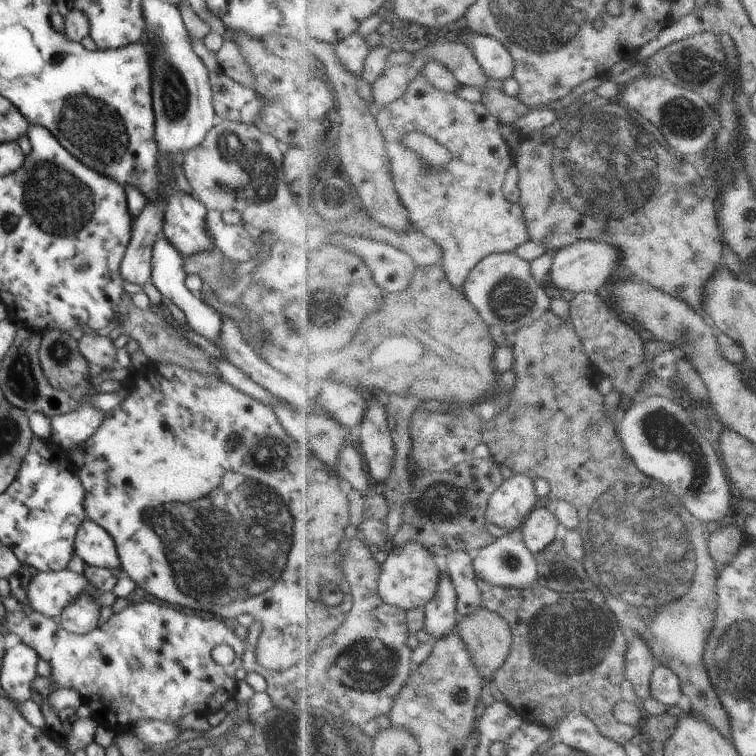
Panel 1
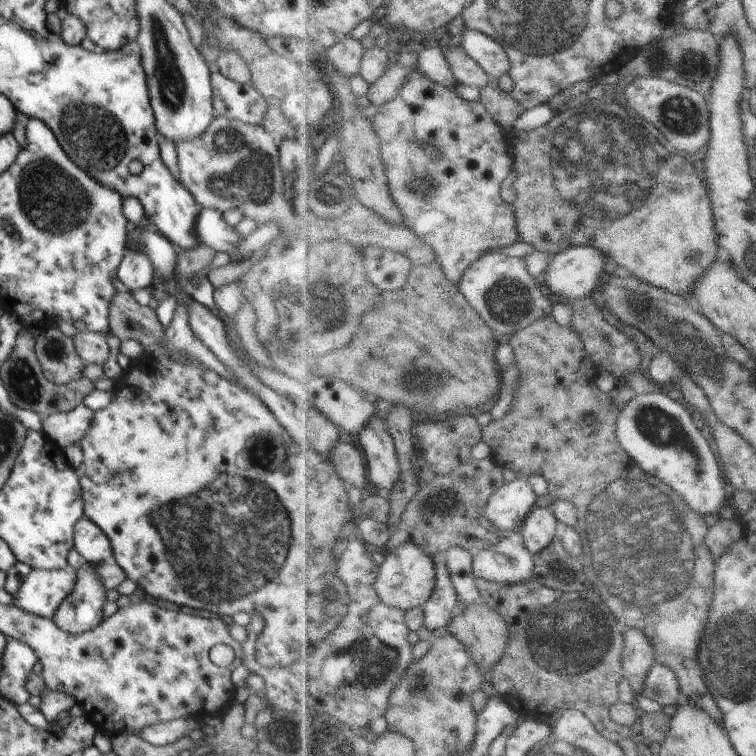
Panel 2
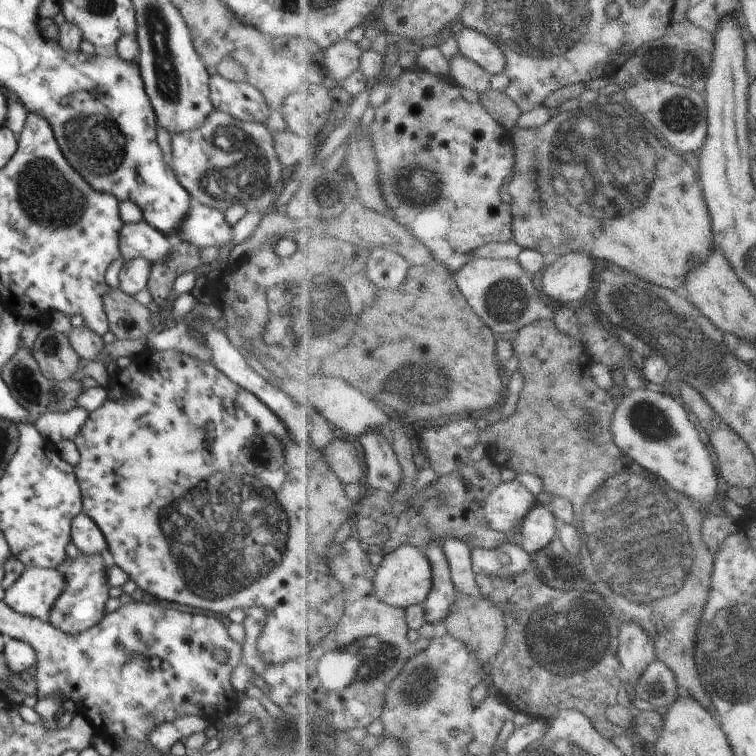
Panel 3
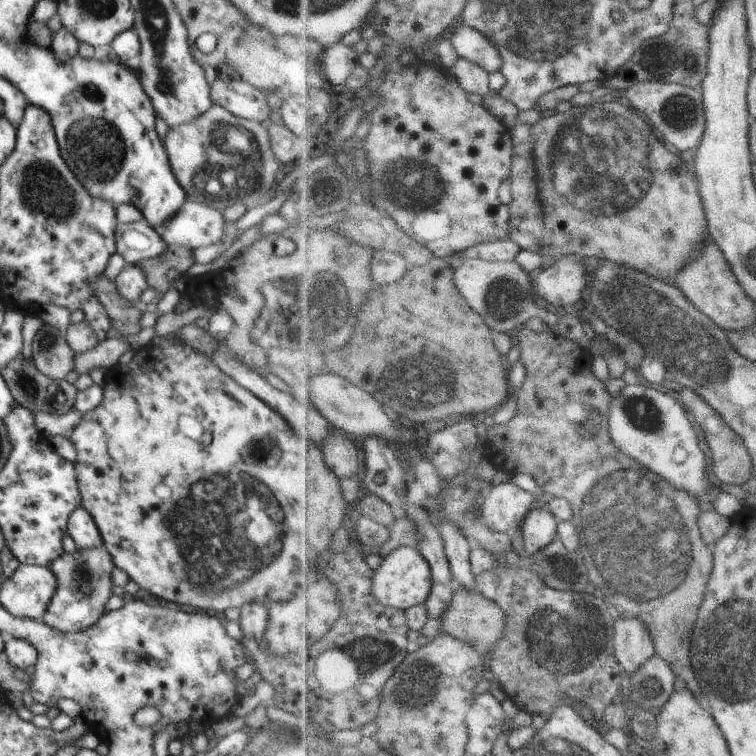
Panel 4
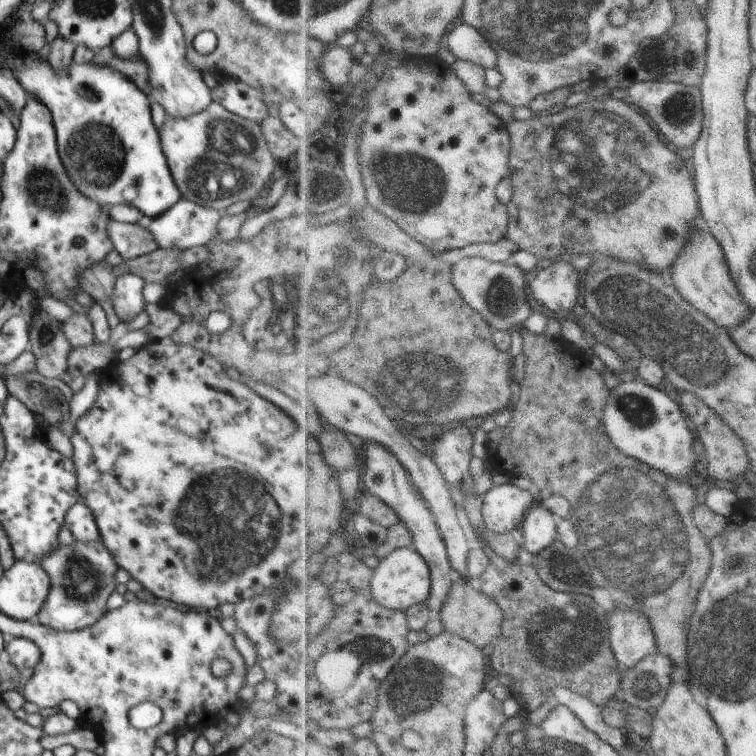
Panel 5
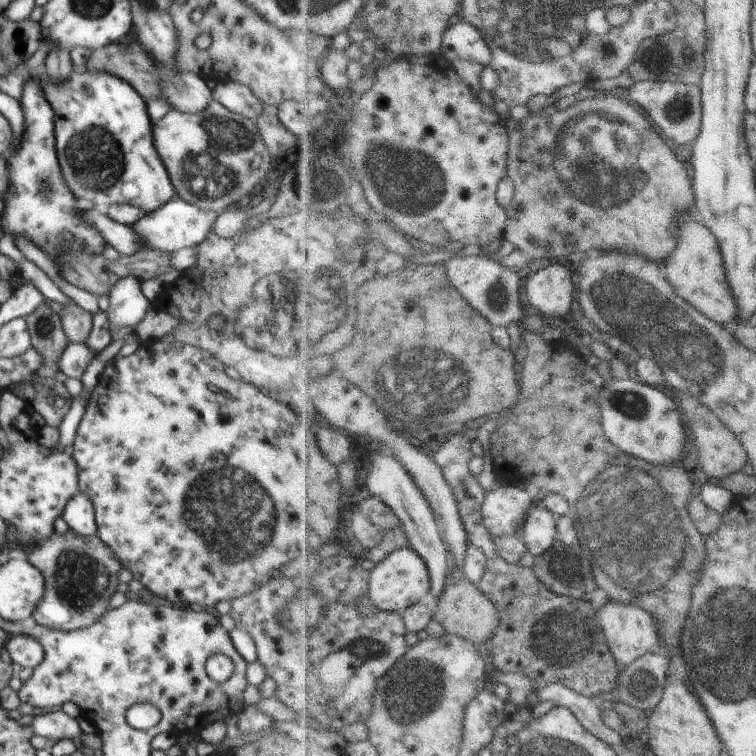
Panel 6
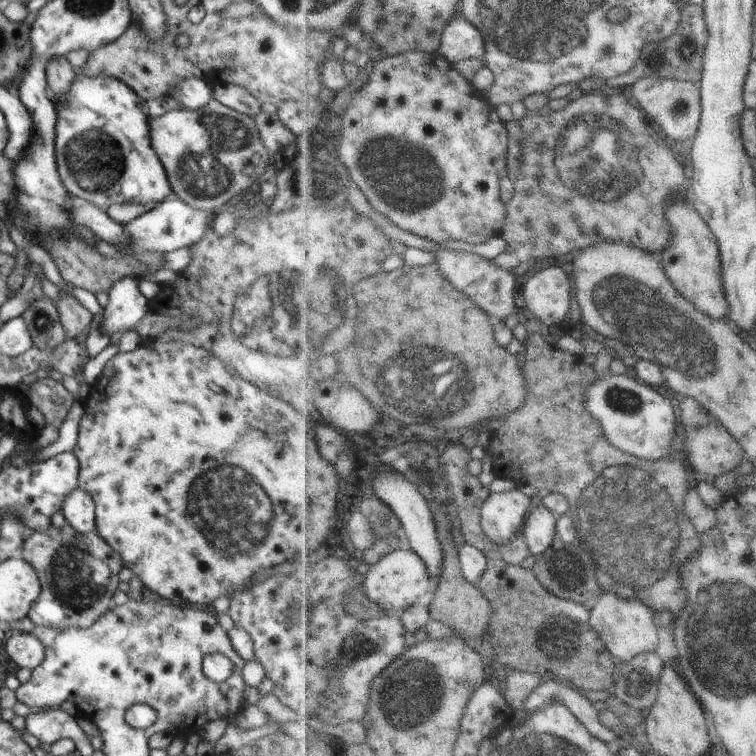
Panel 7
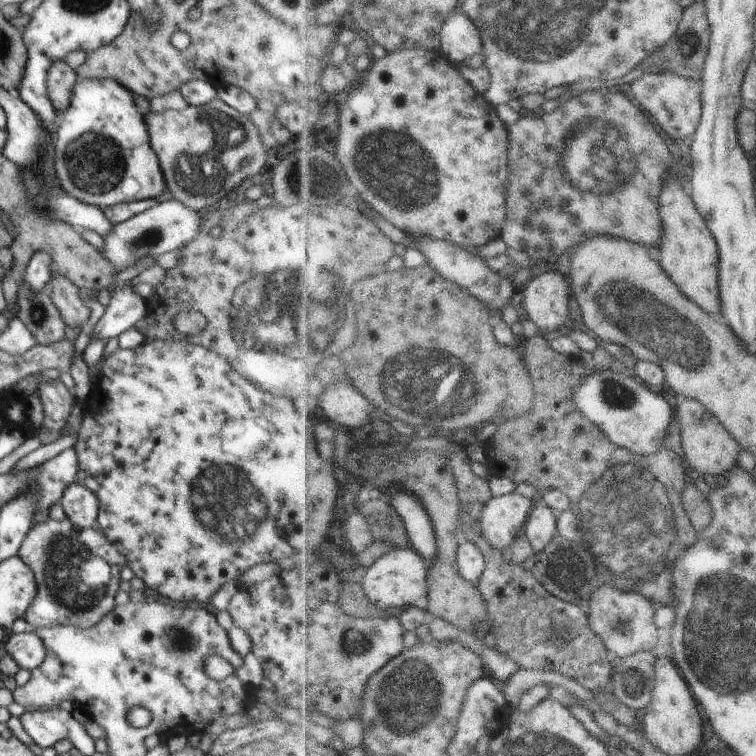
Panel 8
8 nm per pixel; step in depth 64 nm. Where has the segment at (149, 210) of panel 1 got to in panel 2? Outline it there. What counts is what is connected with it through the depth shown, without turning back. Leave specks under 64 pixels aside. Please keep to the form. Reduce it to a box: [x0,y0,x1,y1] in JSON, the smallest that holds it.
[116,250,154,292]

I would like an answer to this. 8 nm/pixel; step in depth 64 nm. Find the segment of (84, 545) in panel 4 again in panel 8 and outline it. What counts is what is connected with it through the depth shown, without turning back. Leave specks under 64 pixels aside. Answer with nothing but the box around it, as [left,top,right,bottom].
[59,482,98,529]

